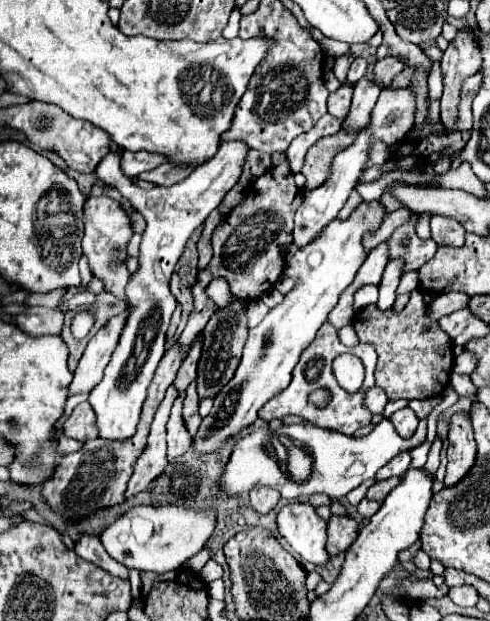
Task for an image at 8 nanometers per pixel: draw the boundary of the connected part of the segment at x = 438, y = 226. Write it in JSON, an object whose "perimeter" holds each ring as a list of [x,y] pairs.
{"perimeter":[[[432,216],[430,220],[432,226],[432,240],[438,246],[462,246],[466,230],[464,226],[448,216]]]}

